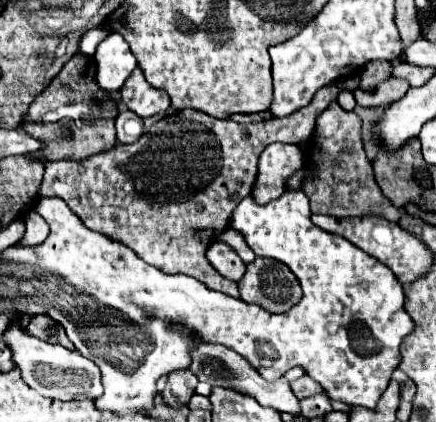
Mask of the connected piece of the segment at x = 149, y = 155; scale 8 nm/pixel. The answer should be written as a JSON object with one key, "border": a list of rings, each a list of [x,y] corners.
{"border":[[[345,76],[343,80],[337,80],[319,88],[319,92],[313,96],[309,106],[299,108],[291,116],[273,118],[273,120],[257,122],[257,124],[237,124],[233,120],[215,120],[193,108],[179,110],[155,122],[151,130],[133,144],[127,144],[127,146],[115,144],[111,150],[93,154],[87,160],[79,160],[79,162],[75,160],[47,162],[43,182],[39,186],[39,196],[57,196],[65,200],[71,212],[77,214],[79,220],[87,228],[99,234],[105,234],[111,240],[127,244],[129,248],[137,252],[139,258],[159,268],[161,272],[193,276],[199,282],[203,282],[207,288],[235,298],[239,296],[237,282],[231,282],[219,276],[213,270],[213,266],[207,262],[205,250],[227,228],[231,212],[235,210],[235,204],[239,204],[245,196],[249,196],[257,178],[257,162],[263,148],[271,142],[301,144],[305,138],[311,136],[317,116],[331,102],[337,100],[337,94],[341,90],[353,92],[359,88],[359,83],[359,76]]]}

